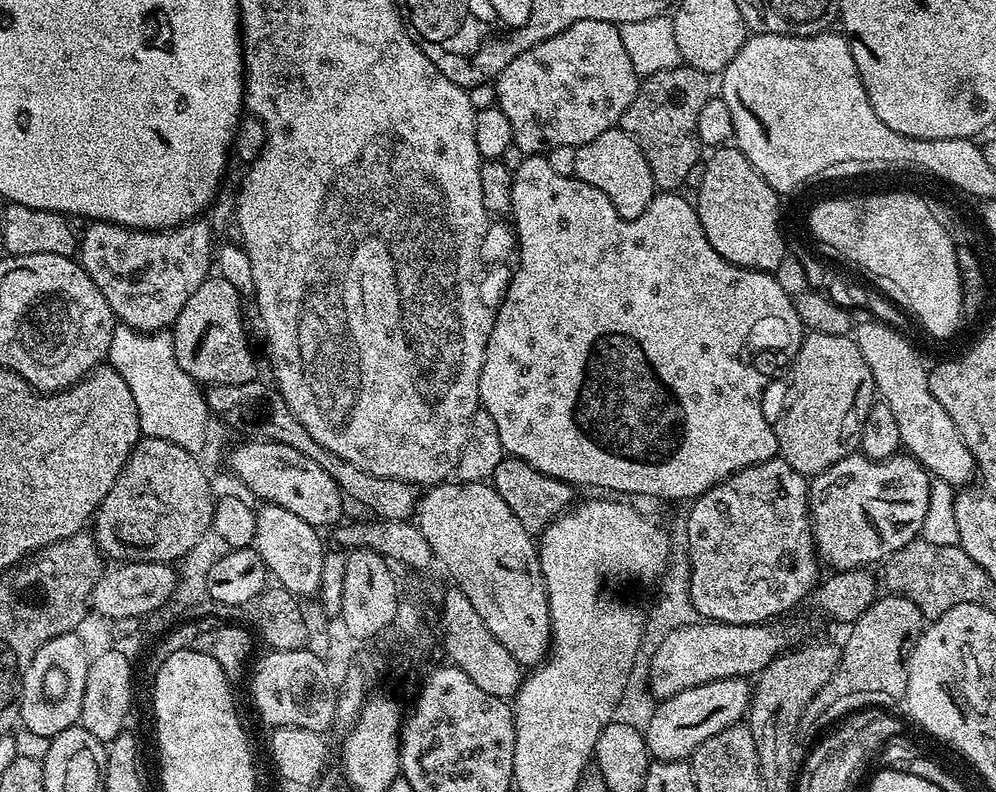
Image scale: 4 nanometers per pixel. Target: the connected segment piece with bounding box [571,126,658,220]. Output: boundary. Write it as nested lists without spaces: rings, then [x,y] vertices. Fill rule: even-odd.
[[[618,126],[579,145],[574,155],[576,157],[572,160],[571,171],[576,179],[602,190],[602,194],[610,198],[610,206],[614,206],[614,210],[622,218],[637,220],[646,206],[650,206],[653,196],[657,195],[654,174],[650,174],[650,162],[646,162],[642,150],[638,150],[638,142],[634,142],[634,138],[630,138],[630,134],[626,134]]]

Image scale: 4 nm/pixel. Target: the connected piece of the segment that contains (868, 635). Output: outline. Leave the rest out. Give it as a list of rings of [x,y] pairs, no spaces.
[[[884,594],[877,598],[856,619],[855,624],[847,629],[848,641],[843,641],[838,670],[830,678],[830,682],[826,682],[826,686],[822,686],[818,694],[814,694],[810,706],[806,706],[802,714],[804,732],[815,732],[820,736],[835,720],[840,720],[859,708],[872,708],[875,704],[896,704],[899,700],[901,703],[908,695],[908,656],[925,627],[926,618],[922,610],[918,610],[918,606],[910,602],[910,598],[895,594]]]

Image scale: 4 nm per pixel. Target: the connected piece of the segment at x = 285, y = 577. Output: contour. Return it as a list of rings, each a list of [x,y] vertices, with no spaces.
[[[261,503],[255,509],[256,525],[251,547],[267,566],[271,579],[297,598],[312,598],[319,593],[322,582],[322,562],[326,547],[320,541],[321,533],[310,522],[290,514],[277,504]]]

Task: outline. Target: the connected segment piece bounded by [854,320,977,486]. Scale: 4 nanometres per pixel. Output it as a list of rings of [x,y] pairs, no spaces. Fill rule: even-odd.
[[[874,320],[859,321],[854,328],[854,339],[874,374],[883,403],[890,406],[897,419],[900,443],[907,455],[913,456],[937,480],[945,480],[953,486],[971,485],[968,483],[971,480],[973,483],[977,475],[976,460],[970,454],[962,434],[958,434],[954,418],[950,418],[950,414],[942,410],[942,402],[930,394],[929,369],[926,364],[924,368],[915,346],[896,329]]]

